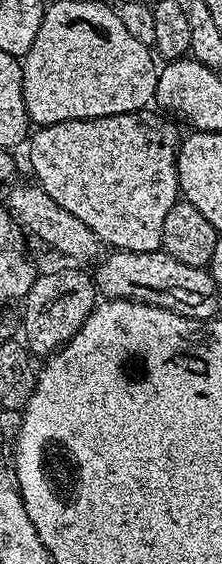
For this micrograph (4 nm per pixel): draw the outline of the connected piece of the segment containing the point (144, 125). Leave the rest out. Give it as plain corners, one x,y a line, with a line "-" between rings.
143,109
133,111
132,113
120,113
112,117
69,119
68,121
53,123
47,127
38,127
33,132
32,138
28,143
28,148
30,147
30,167
34,170
35,177
38,178
35,179
37,186
42,187
44,193
48,193
48,197
52,197
52,201
56,201
56,205
68,209
68,213
72,213
72,217
76,217
79,221
84,221
84,225
88,225
88,229
92,229
92,233
96,233
98,239
102,240
107,248
119,251
135,251
136,253
148,253
149,251
159,250
162,246
164,221
167,220
168,211
180,199
180,192
178,190
180,134
178,135
177,129
169,121
171,122
165,114
159,113
157,110

